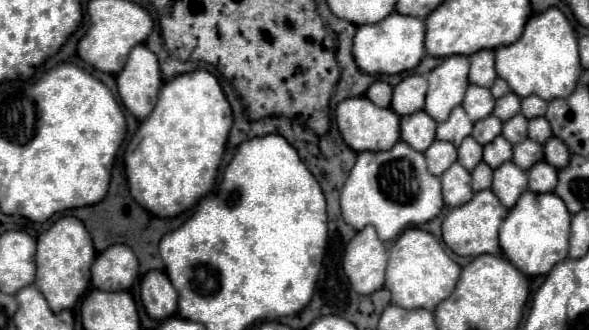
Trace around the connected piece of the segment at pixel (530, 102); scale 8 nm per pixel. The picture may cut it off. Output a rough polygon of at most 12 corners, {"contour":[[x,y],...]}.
{"contour":[[536,95],[522,99],[522,115],[526,119],[546,113],[548,101]]}

